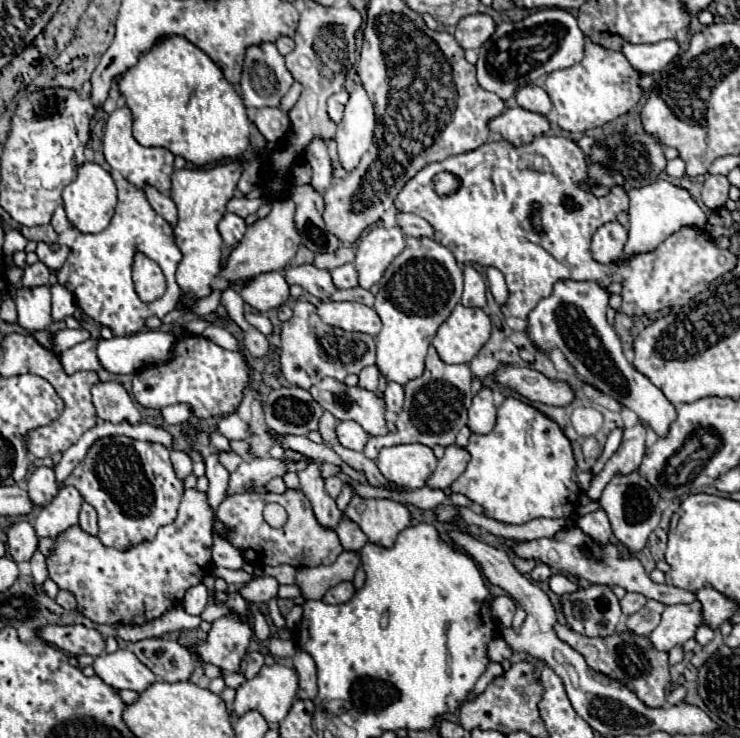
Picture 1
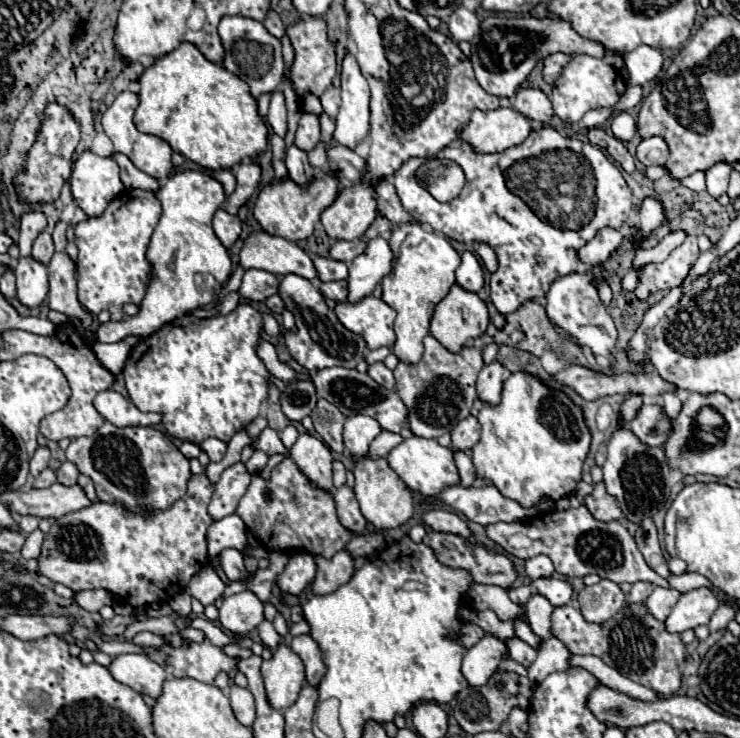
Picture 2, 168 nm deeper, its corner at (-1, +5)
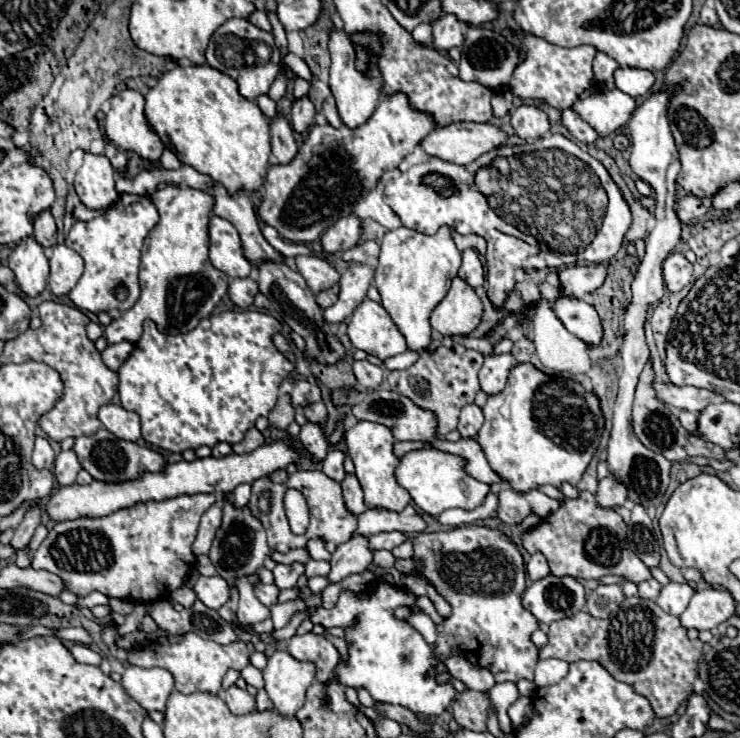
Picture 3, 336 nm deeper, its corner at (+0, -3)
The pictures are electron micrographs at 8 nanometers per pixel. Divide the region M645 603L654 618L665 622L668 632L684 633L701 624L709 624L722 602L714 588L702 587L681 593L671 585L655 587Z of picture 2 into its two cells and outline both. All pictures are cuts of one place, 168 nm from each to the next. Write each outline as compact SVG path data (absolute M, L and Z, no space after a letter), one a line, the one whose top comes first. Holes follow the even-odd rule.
M674 585L666 588L657 586L645 603L654 618L665 622L674 605L678 603L680 596L682 596L682 593L675 589Z
M702 587L682 593L670 616L666 618L666 630L684 633L685 630L695 629L701 624L707 625L721 603L714 588Z

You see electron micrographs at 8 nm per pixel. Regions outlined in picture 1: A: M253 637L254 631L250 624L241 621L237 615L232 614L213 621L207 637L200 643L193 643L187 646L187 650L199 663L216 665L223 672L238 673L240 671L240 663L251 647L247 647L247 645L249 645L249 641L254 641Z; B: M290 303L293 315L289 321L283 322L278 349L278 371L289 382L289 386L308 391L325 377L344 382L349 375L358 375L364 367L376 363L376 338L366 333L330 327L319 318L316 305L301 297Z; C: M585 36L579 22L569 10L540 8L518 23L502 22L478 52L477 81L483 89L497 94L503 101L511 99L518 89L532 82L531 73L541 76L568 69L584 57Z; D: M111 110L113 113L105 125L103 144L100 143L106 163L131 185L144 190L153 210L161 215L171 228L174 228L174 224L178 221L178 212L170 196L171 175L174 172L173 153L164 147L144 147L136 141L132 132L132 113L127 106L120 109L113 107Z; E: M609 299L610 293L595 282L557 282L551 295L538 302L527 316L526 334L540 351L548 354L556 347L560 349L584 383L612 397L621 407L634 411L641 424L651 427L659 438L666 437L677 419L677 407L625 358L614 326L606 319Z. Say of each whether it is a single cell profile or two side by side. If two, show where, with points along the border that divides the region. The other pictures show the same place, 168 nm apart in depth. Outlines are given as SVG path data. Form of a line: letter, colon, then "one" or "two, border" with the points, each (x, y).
A: one
B: one
C: one
D: two, border (144, 190), (147, 186), (153, 186), (169, 196)
E: one

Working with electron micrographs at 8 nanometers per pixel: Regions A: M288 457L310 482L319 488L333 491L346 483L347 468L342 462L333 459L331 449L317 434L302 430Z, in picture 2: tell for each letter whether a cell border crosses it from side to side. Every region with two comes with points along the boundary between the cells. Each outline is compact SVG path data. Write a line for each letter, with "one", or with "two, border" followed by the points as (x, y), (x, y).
A: two, border (333, 459), (331, 462), (332, 485), (335, 488)

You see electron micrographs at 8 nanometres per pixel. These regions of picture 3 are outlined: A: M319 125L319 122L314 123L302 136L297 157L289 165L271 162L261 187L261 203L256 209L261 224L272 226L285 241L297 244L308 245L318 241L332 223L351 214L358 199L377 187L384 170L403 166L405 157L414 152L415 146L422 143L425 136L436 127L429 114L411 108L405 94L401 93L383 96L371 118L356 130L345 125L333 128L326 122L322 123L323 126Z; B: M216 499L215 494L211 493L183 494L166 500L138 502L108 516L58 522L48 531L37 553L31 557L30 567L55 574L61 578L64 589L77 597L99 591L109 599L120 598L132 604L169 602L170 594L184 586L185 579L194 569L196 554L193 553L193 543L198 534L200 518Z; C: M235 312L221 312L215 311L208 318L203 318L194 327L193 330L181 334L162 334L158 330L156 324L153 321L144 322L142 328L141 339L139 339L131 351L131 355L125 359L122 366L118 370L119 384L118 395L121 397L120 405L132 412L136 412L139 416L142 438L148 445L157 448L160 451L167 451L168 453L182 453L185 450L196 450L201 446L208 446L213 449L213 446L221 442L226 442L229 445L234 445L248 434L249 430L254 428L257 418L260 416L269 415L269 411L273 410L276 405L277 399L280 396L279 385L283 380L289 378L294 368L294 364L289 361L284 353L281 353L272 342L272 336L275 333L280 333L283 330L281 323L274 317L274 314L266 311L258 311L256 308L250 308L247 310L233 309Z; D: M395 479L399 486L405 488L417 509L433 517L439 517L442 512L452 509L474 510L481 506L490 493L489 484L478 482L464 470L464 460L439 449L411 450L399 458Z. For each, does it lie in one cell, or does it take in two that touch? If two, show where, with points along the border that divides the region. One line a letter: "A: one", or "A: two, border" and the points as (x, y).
A: one
B: one
C: one
D: one

